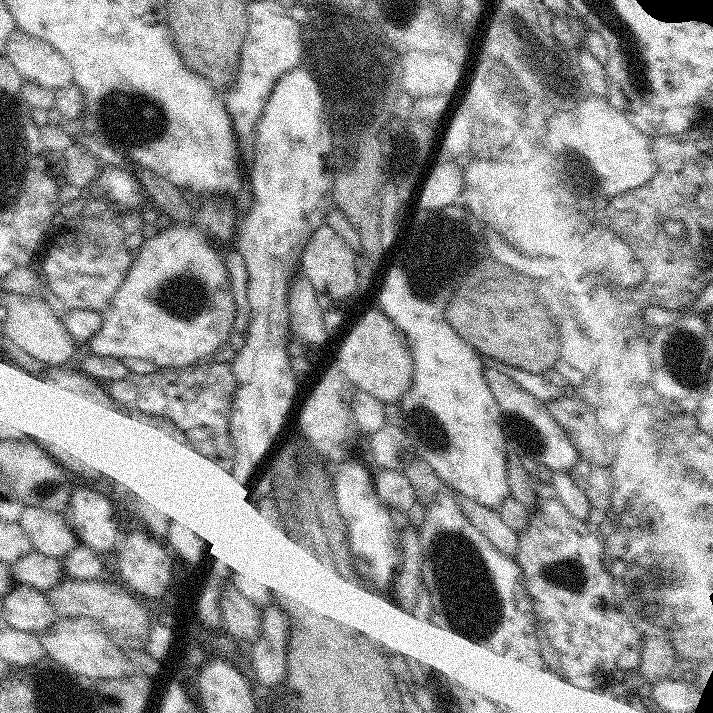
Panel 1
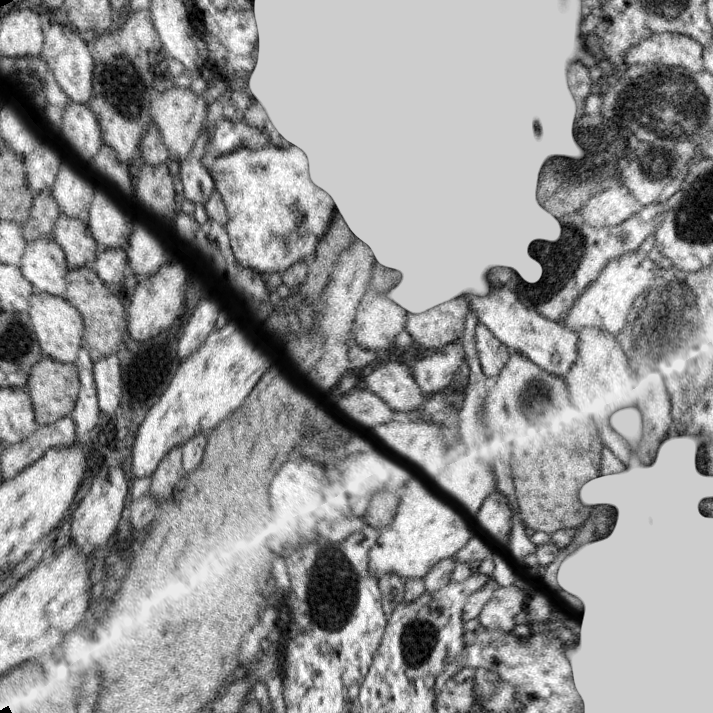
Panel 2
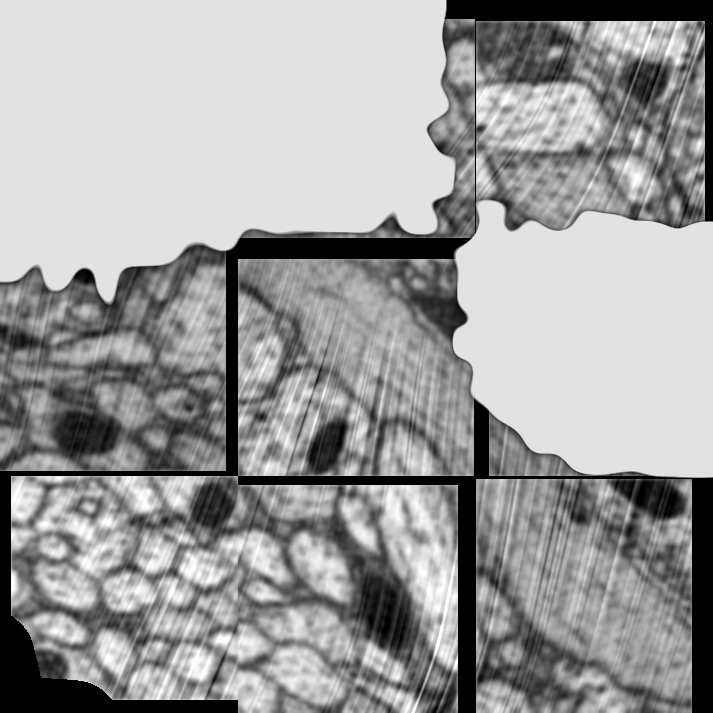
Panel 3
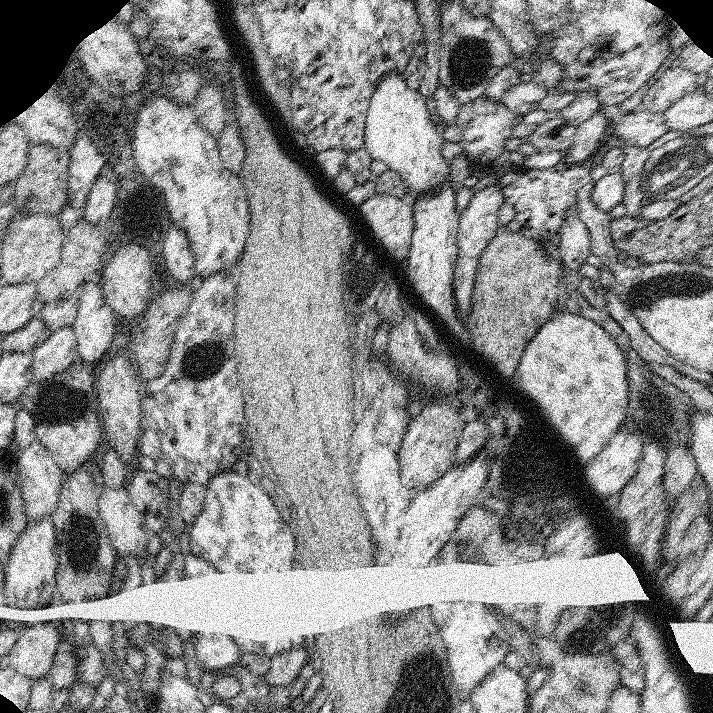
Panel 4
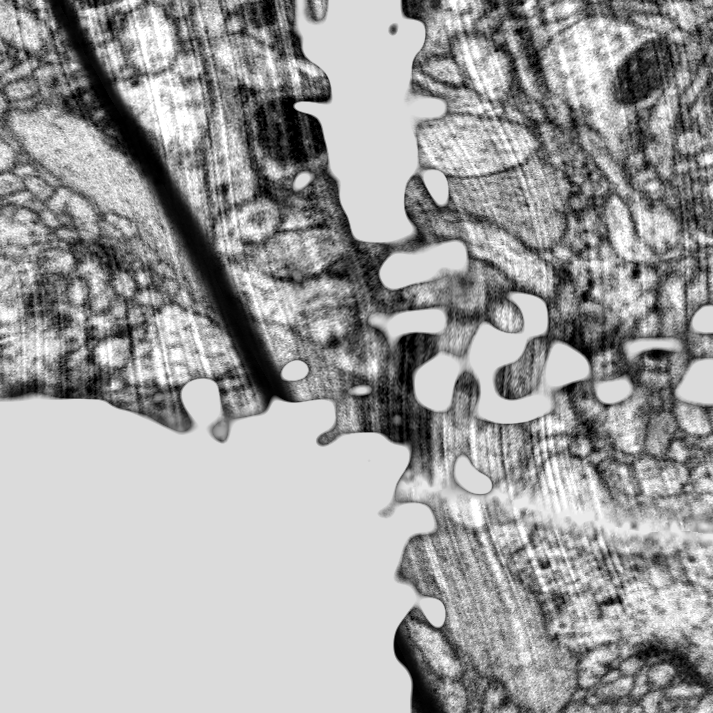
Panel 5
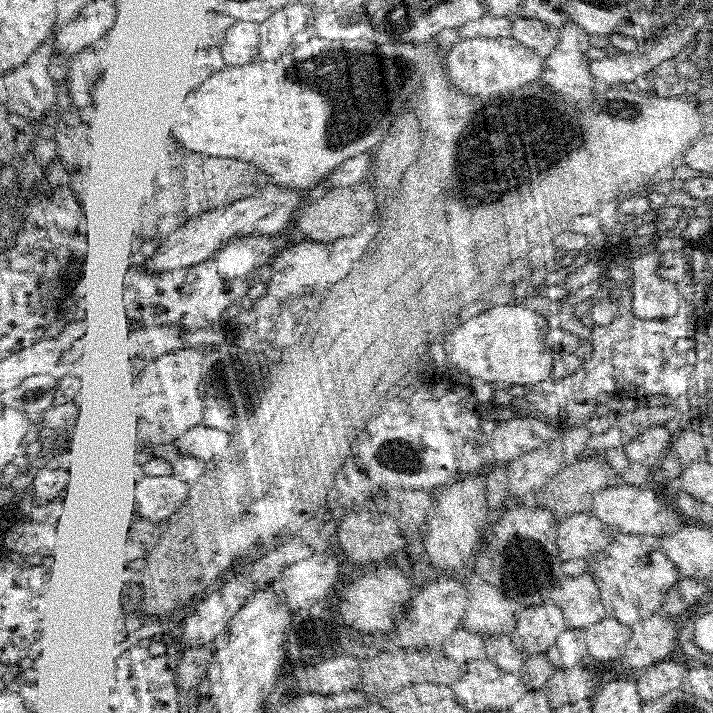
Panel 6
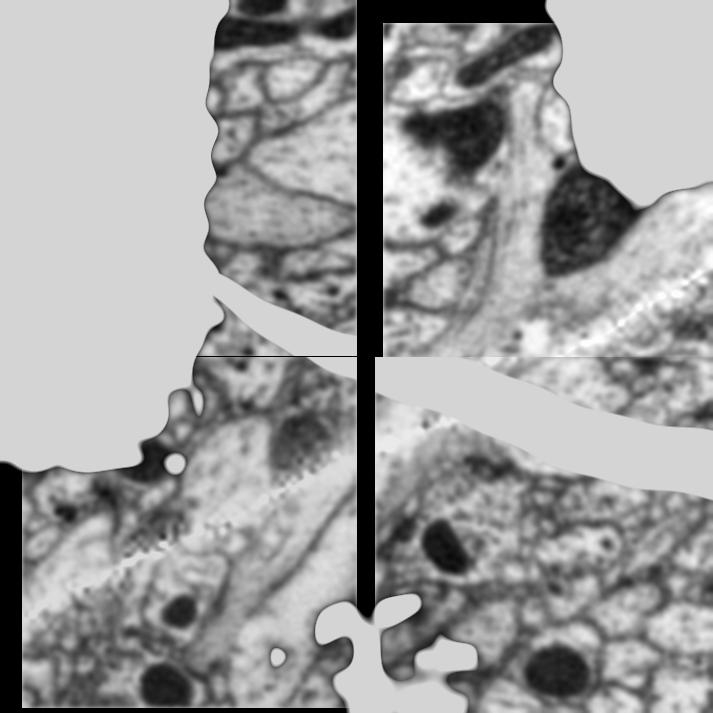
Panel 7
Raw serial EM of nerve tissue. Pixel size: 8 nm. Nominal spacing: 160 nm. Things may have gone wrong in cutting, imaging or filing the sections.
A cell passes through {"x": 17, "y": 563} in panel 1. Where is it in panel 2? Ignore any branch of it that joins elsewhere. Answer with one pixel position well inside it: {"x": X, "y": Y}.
{"x": 75, "y": 240}

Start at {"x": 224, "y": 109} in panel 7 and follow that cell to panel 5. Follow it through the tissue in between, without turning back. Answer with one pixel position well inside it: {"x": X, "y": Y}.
{"x": 442, "y": 69}

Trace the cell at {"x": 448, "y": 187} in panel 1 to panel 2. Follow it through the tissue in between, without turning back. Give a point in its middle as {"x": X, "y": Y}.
{"x": 550, "y": 347}

